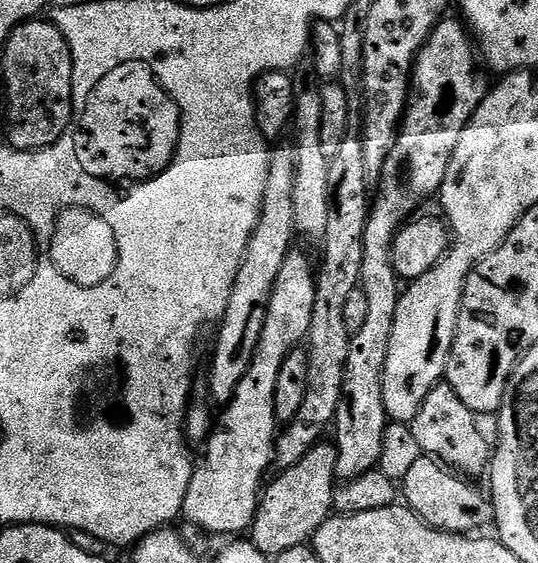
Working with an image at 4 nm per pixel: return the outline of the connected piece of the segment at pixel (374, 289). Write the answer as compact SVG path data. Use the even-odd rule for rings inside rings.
M460 17L442 18L417 53L405 116L383 174L385 184L372 199L367 232L363 236L359 289L363 296L367 296L367 321L359 332L351 336L351 352L347 352L347 372L343 376L343 396L335 419L335 472L342 483L378 469L379 456L383 452L383 432L391 421L383 404L383 372L391 332L395 328L395 312L403 293L402 283L393 267L393 241L398 230L410 221L409 213L428 194L436 195L440 191L451 156L455 148L459 148L459 136L463 136L469 119L491 89L488 77L475 39Z

